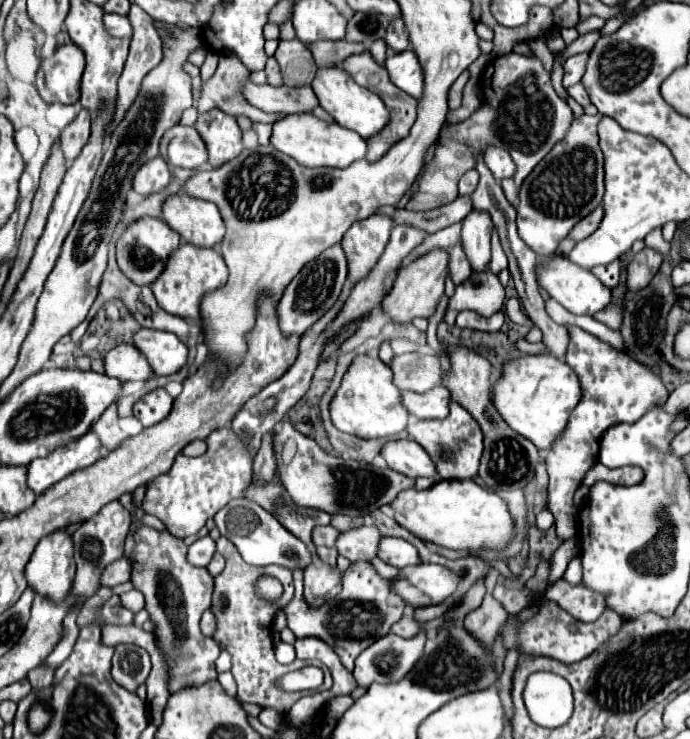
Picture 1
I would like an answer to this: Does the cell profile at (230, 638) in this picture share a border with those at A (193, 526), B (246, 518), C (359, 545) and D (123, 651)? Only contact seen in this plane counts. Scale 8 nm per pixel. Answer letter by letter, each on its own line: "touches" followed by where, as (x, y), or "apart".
A: apart
B: touches (251, 563)
C: apart
D: apart

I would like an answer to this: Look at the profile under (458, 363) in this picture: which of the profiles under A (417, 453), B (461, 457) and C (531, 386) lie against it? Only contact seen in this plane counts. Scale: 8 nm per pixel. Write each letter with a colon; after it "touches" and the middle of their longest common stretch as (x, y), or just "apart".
A: apart
B: touches (479, 427)
C: touches (509, 425)

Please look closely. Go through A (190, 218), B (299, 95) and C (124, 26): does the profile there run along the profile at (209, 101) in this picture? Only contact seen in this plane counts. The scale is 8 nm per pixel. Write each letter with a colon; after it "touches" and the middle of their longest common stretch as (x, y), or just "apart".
A: apart
B: touches (254, 105)
C: apart

